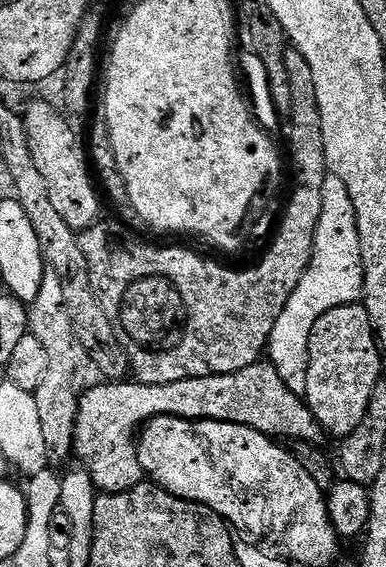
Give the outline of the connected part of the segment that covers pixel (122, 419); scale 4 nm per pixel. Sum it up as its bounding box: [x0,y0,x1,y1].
[72,363,324,494]

